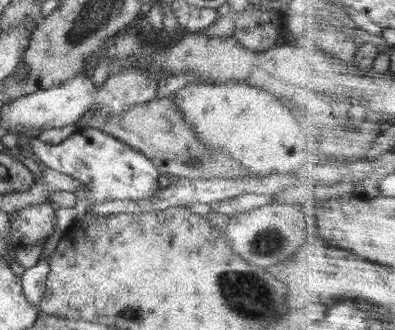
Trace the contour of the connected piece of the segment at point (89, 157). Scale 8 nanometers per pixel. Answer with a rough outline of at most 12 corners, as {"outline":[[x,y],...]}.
{"outline":[[98,128],[29,155],[79,180],[75,206],[55,211],[64,236],[92,206],[160,189],[149,158]]}

